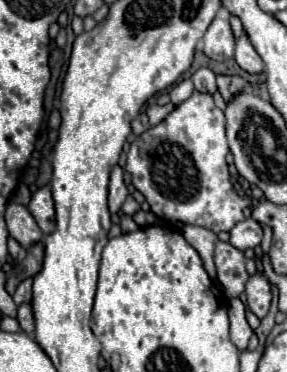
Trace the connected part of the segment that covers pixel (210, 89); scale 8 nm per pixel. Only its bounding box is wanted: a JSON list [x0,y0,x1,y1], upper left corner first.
[192,68,216,94]

